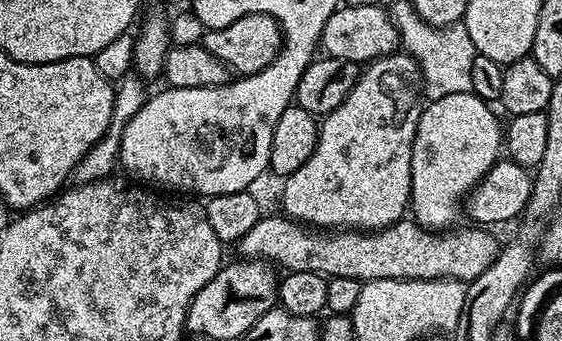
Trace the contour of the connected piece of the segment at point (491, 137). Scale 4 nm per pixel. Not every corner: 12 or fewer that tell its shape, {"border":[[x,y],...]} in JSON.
{"border":[[473,91],[418,114],[409,209],[443,227],[500,156]]}

